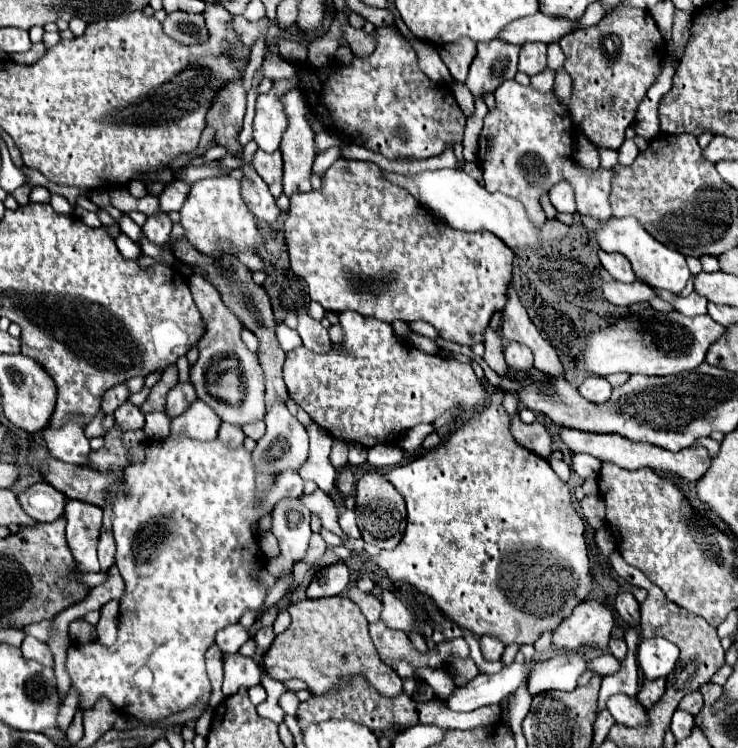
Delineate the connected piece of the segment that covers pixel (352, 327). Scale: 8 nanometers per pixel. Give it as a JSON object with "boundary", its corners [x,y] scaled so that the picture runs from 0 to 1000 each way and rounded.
{"boundary":[[[467,416],[459,421],[462,437],[467,443],[467,472],[451,467],[449,472],[430,475],[416,464],[402,464],[389,472],[389,485],[383,488],[383,507],[392,523],[392,531],[419,552],[419,557],[446,576],[451,584],[465,587],[470,592],[486,592],[495,598],[505,598],[511,592],[530,592],[546,576],[568,566],[587,566],[595,555],[614,547],[617,541],[627,541],[627,547],[641,547],[649,539],[657,539],[663,525],[660,517],[646,507],[641,491],[636,485],[625,485],[619,480],[606,480],[598,475],[581,475],[562,467],[554,459],[538,459],[533,453],[533,437],[522,429],[497,426],[478,416]]]}

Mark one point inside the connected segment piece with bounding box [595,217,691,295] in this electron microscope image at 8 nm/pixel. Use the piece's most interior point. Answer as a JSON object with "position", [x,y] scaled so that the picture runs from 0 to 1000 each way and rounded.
{"position":[897,358]}

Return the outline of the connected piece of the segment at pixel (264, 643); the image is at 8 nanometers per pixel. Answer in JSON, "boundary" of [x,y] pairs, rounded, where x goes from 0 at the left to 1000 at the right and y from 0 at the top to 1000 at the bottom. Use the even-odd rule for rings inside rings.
{"boundary":[[[359,838],[359,841],[351,841],[348,849],[346,849],[346,860],[348,860],[348,873],[346,873],[346,884],[351,886],[354,884],[354,873],[359,873],[359,865],[364,865],[373,854],[373,846],[367,838]]]}

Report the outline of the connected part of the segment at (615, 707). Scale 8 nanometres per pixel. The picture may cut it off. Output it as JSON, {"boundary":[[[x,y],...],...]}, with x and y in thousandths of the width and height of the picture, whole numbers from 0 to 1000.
{"boundary":[[[828,929],[822,937],[822,948],[836,967],[850,969],[850,972],[874,969],[874,964],[879,964],[877,948],[863,937],[863,932]]]}

